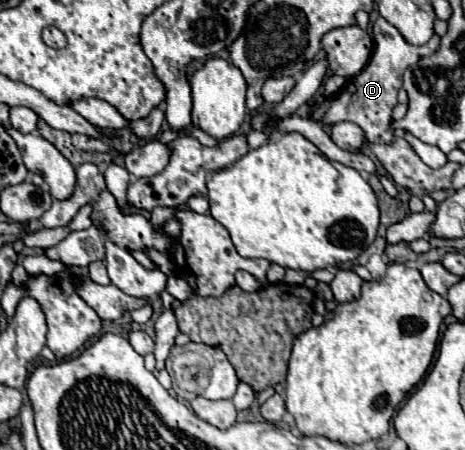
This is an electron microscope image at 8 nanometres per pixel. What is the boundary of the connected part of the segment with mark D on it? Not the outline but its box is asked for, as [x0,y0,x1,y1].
[319,18,439,144]

